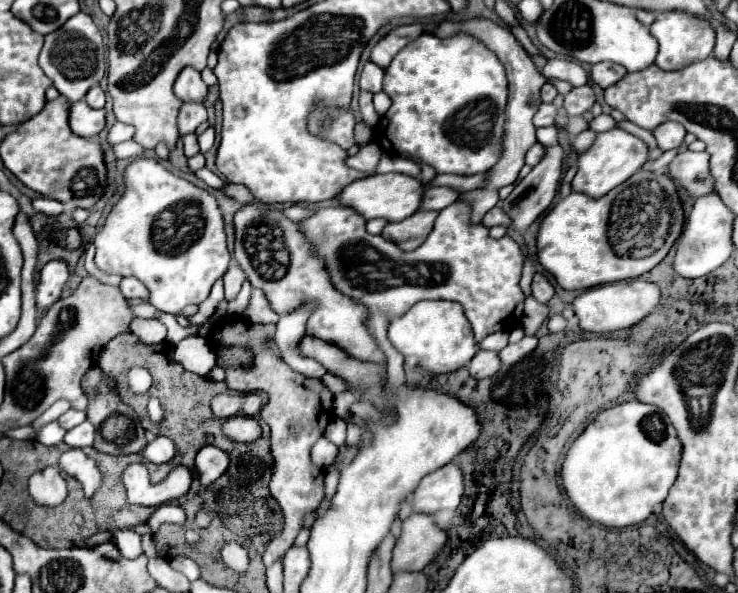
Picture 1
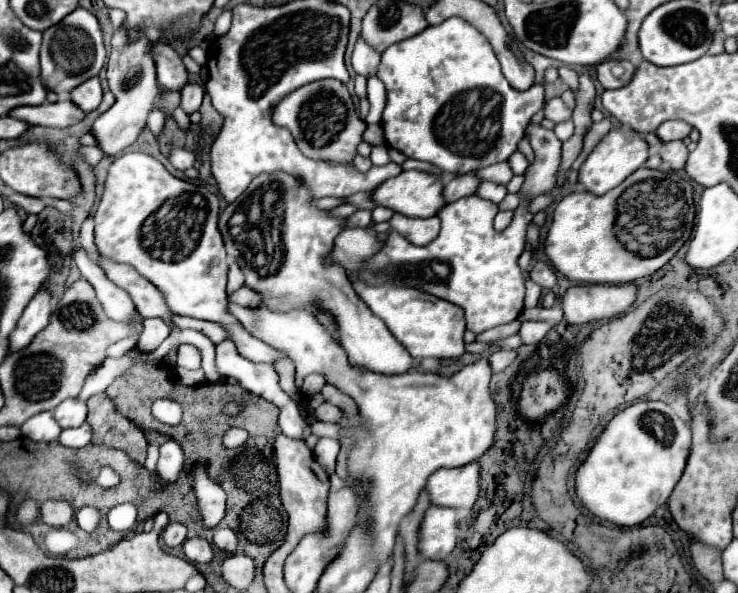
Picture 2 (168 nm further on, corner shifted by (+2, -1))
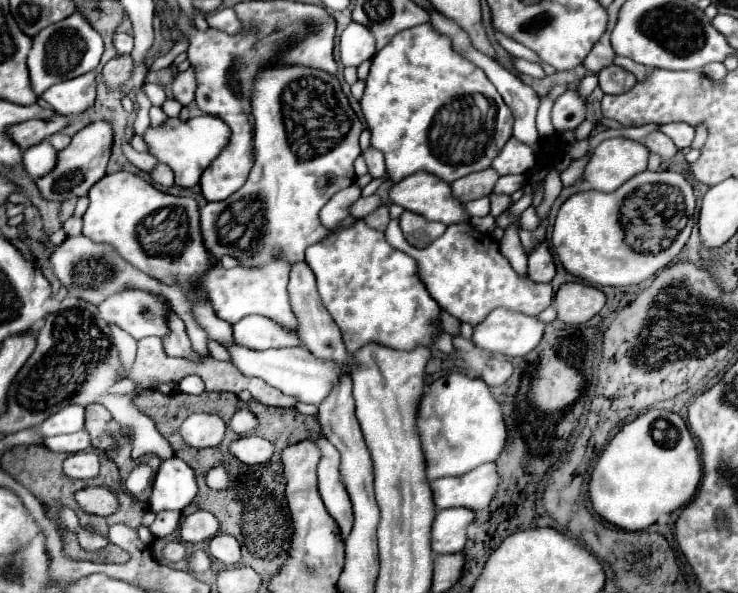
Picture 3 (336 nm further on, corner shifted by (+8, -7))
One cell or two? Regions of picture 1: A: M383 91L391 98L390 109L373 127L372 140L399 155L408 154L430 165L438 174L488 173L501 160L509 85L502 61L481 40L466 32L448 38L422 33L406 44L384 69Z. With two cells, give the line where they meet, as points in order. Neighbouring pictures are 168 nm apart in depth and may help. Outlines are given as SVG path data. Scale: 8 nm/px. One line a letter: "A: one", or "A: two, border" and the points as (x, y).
A: one

